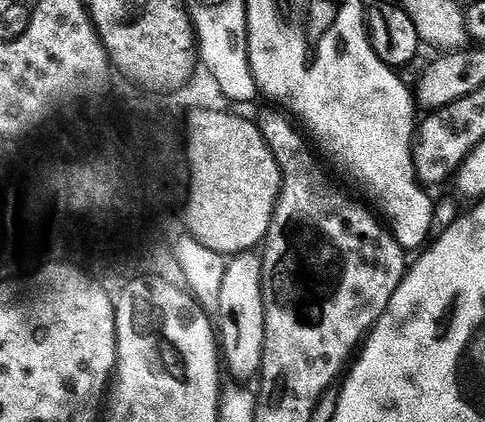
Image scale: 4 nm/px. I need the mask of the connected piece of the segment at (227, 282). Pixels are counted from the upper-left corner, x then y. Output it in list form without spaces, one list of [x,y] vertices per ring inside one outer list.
[[[241,253],[228,259],[226,277],[222,277],[222,301],[220,302],[220,314],[218,316],[218,335],[228,348],[223,348],[222,359],[232,370],[236,379],[252,379],[260,371],[260,366],[265,366],[264,342],[266,341],[266,271],[260,264],[256,253]]]

